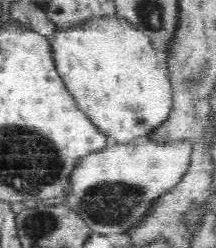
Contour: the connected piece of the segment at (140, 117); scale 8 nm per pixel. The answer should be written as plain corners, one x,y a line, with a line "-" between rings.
101,18
73,31
61,32
52,37
56,69
61,73
76,104
89,121
104,133
110,142
129,143
139,137
148,137
163,125
172,110
172,80
169,71
141,30
124,19

